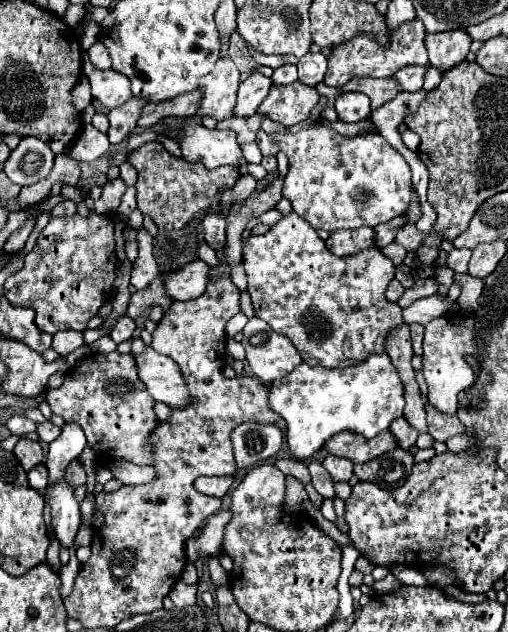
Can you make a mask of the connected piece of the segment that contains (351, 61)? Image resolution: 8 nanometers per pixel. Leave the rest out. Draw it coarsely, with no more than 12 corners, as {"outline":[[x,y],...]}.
{"outline":[[419,19],[389,31],[389,47],[357,35],[331,49],[325,85],[391,77],[427,65]]}

